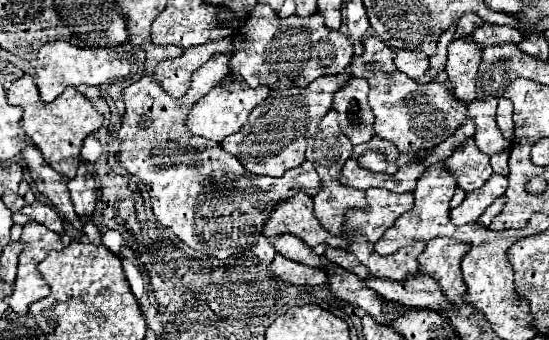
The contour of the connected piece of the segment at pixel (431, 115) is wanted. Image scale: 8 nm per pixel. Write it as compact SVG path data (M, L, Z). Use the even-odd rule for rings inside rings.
M369 37L363 41L363 55L359 59L351 61L351 75L367 79L371 91L369 91L369 107L375 115L375 135L381 139L387 139L395 143L399 149L399 159L395 163L385 163L383 155L379 151L367 151L361 155L361 165L371 169L371 171L381 171L381 173L395 173L399 167L407 165L413 161L415 153L425 153L431 151L435 145L445 141L449 135L455 133L455 129L467 119L475 119L475 143L483 153L499 153L503 149L509 149L509 141L503 139L497 123L495 123L495 107L497 99L481 101L475 99L473 103L461 103L455 93L439 81L431 81L425 85L415 83L415 79L407 77L395 67L393 61L395 51L391 51L381 39Z

